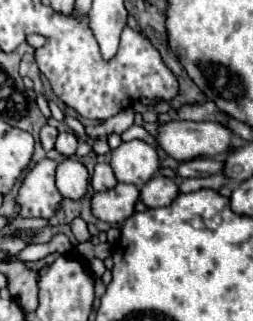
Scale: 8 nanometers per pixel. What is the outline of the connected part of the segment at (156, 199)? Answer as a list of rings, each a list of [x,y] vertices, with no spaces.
[[[162,175],[152,177],[142,189],[140,189],[140,201],[146,207],[166,207],[172,203],[172,199],[178,195],[178,185]]]

